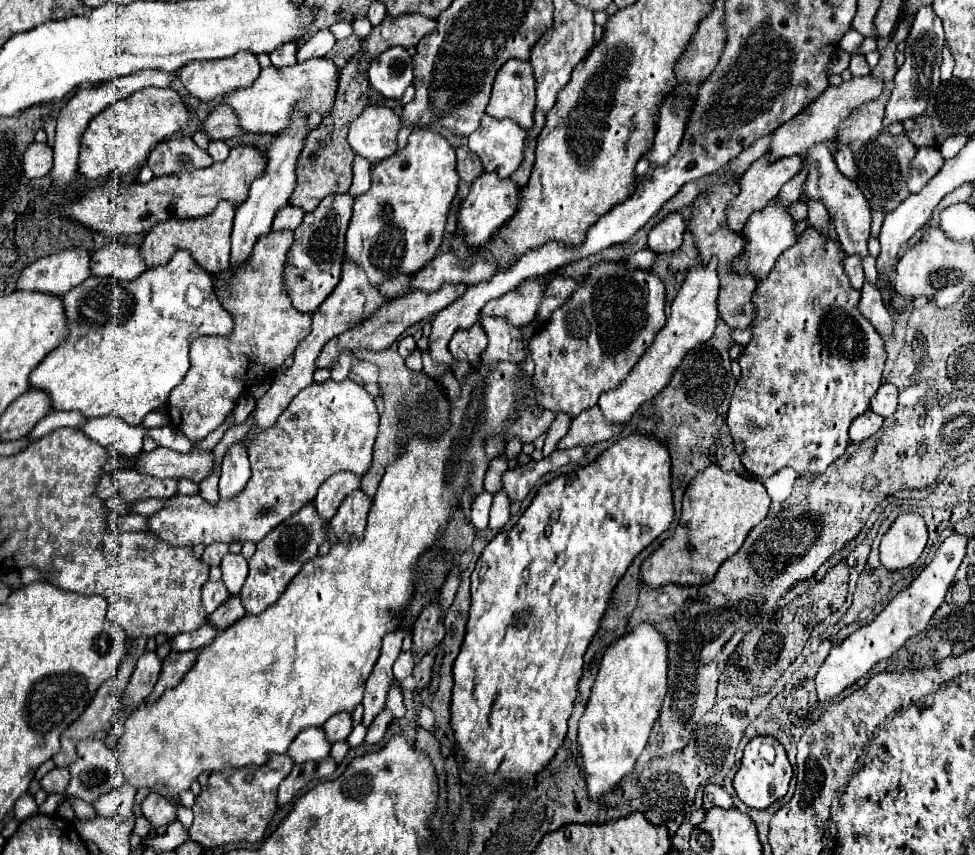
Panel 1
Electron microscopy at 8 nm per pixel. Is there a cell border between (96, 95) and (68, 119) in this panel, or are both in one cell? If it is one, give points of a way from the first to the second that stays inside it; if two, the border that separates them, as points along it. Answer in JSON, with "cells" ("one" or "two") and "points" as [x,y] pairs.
{"cells":"one","points":[[68,112]]}

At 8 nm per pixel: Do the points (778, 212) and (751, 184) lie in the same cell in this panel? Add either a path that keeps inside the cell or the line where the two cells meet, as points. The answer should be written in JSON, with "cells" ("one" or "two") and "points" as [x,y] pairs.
{"cells":"two","points":[[741,235],[746,221],[755,212],[763,210],[771,200],[776,199]]}

